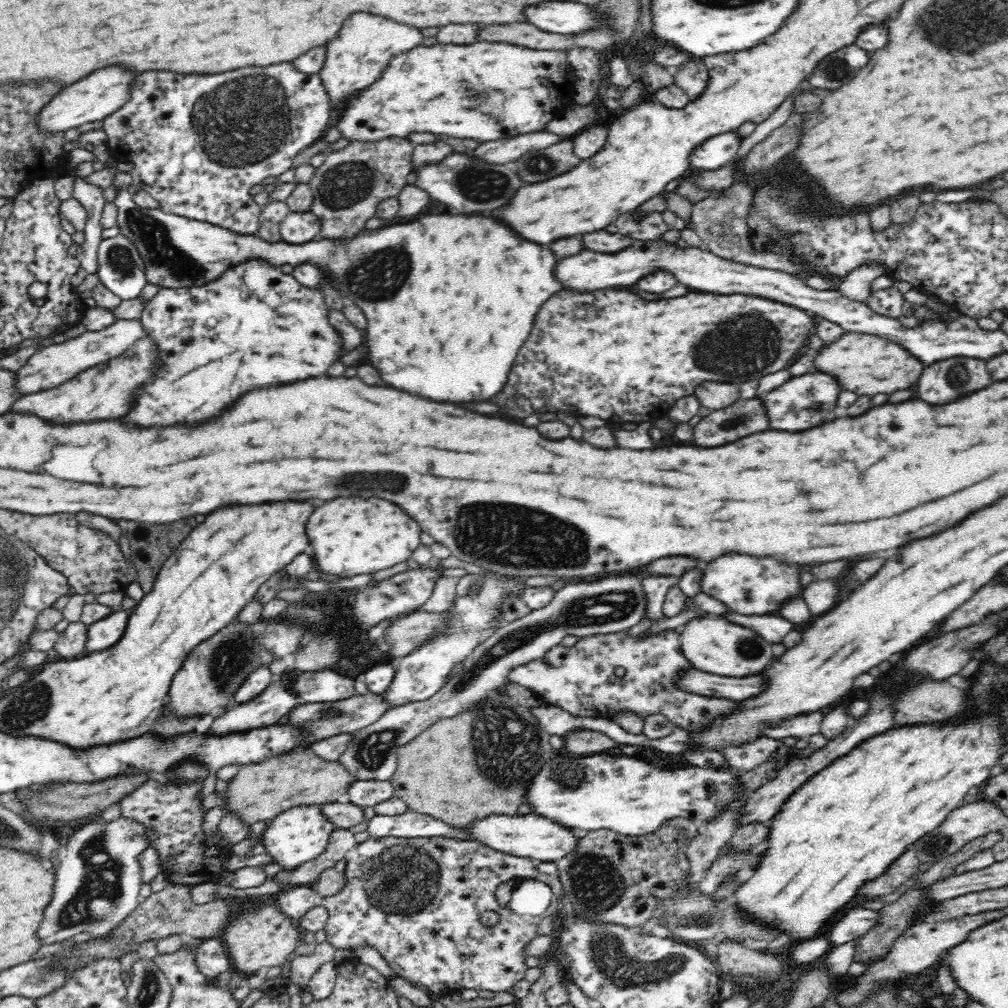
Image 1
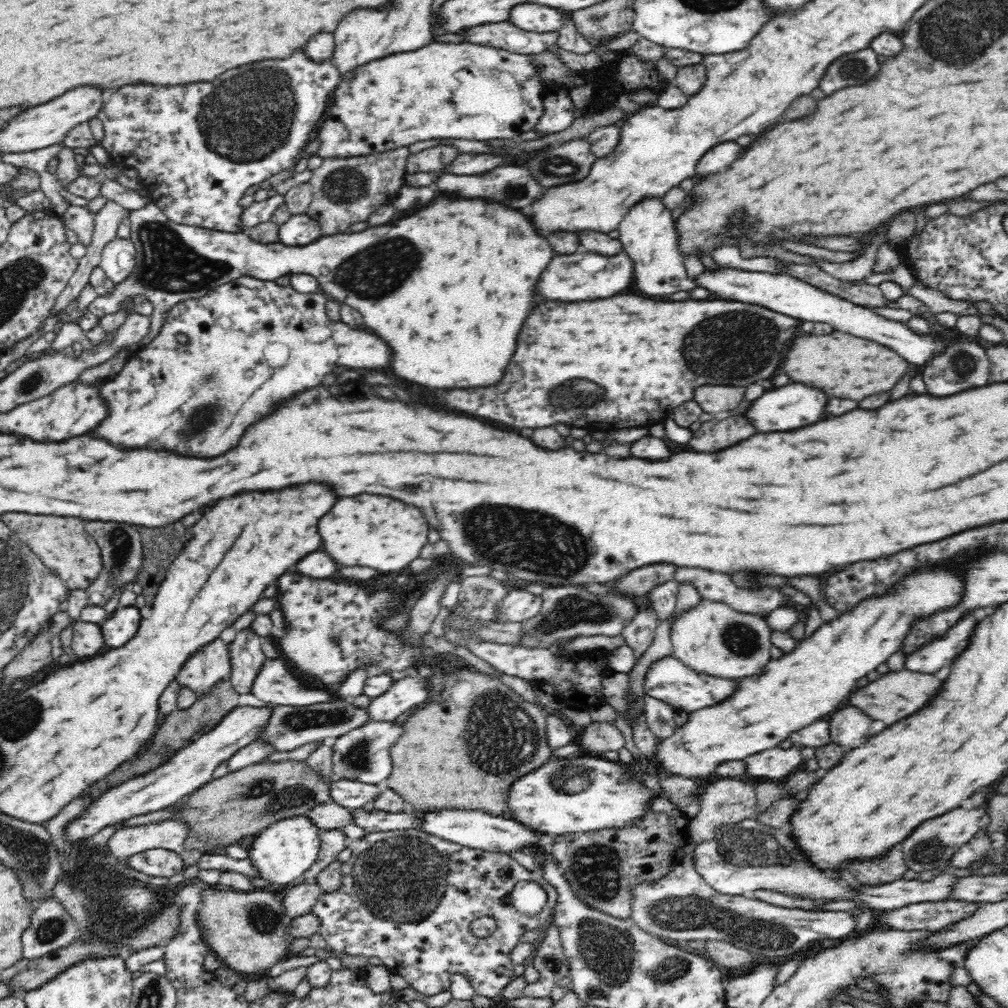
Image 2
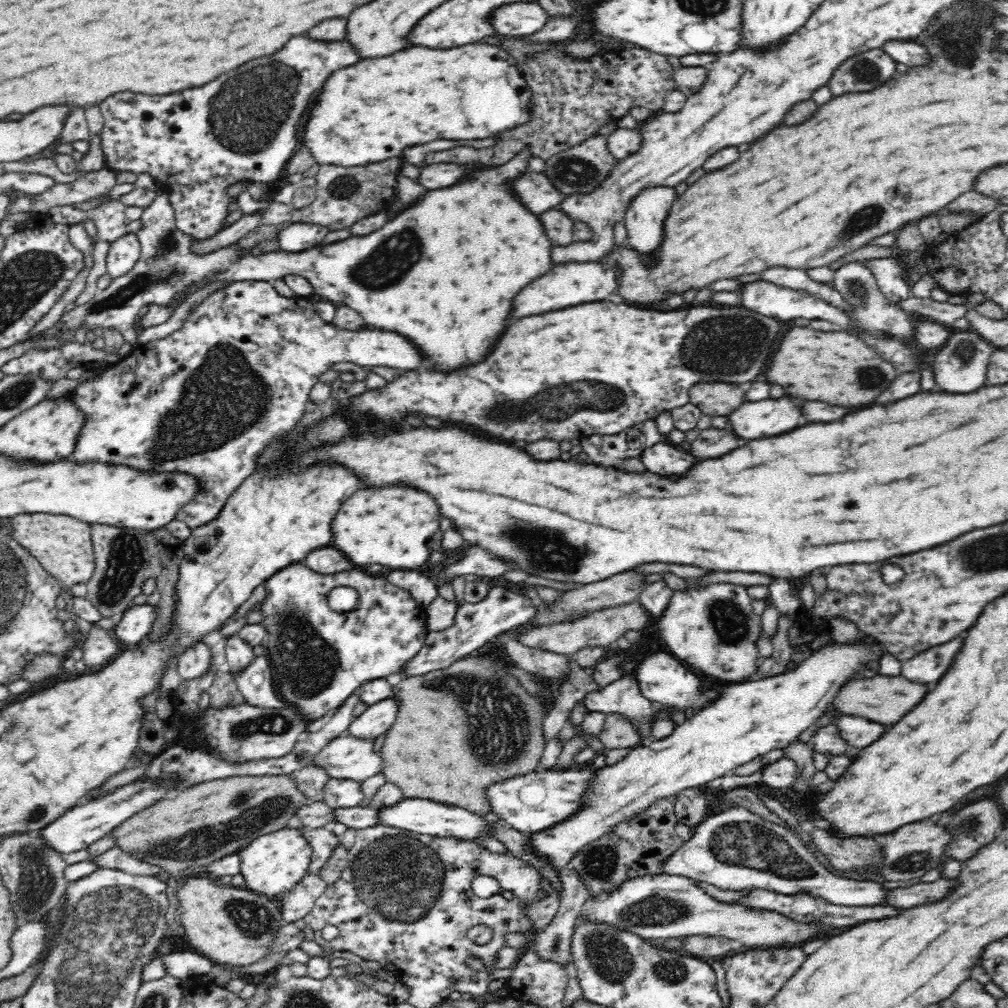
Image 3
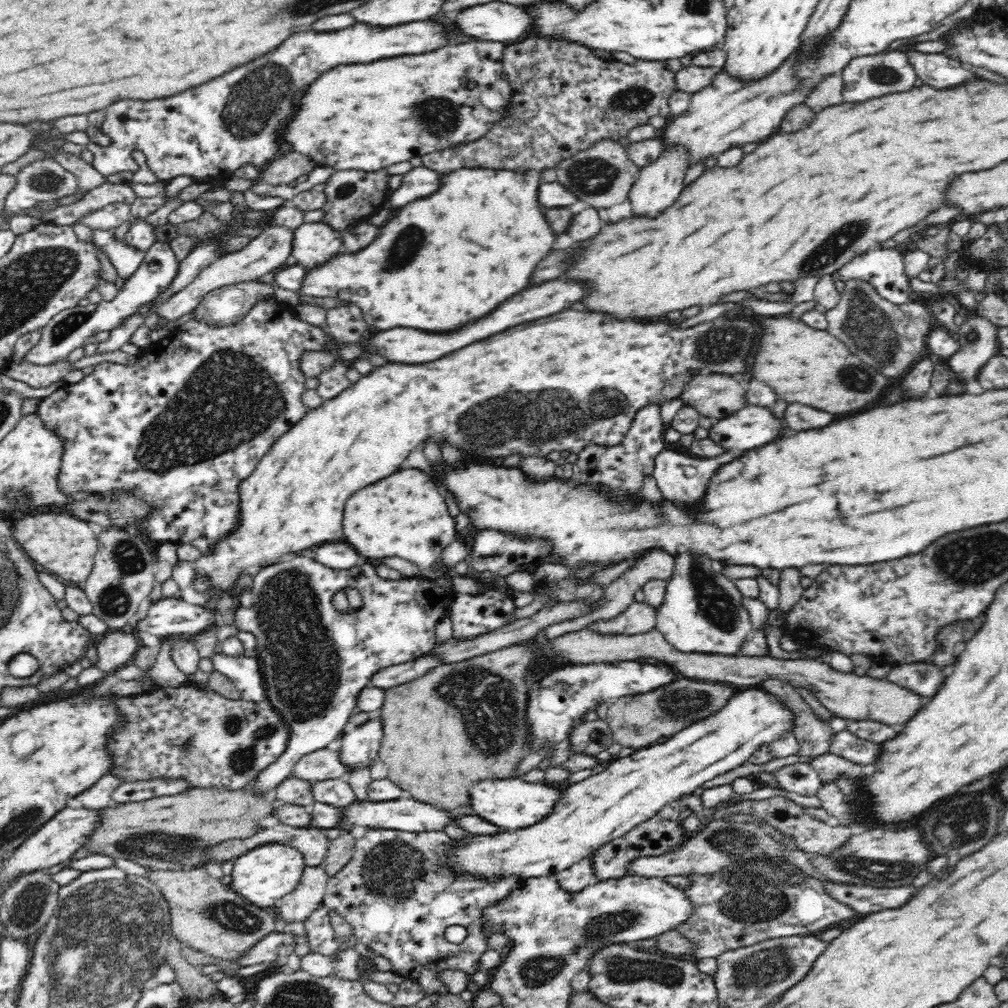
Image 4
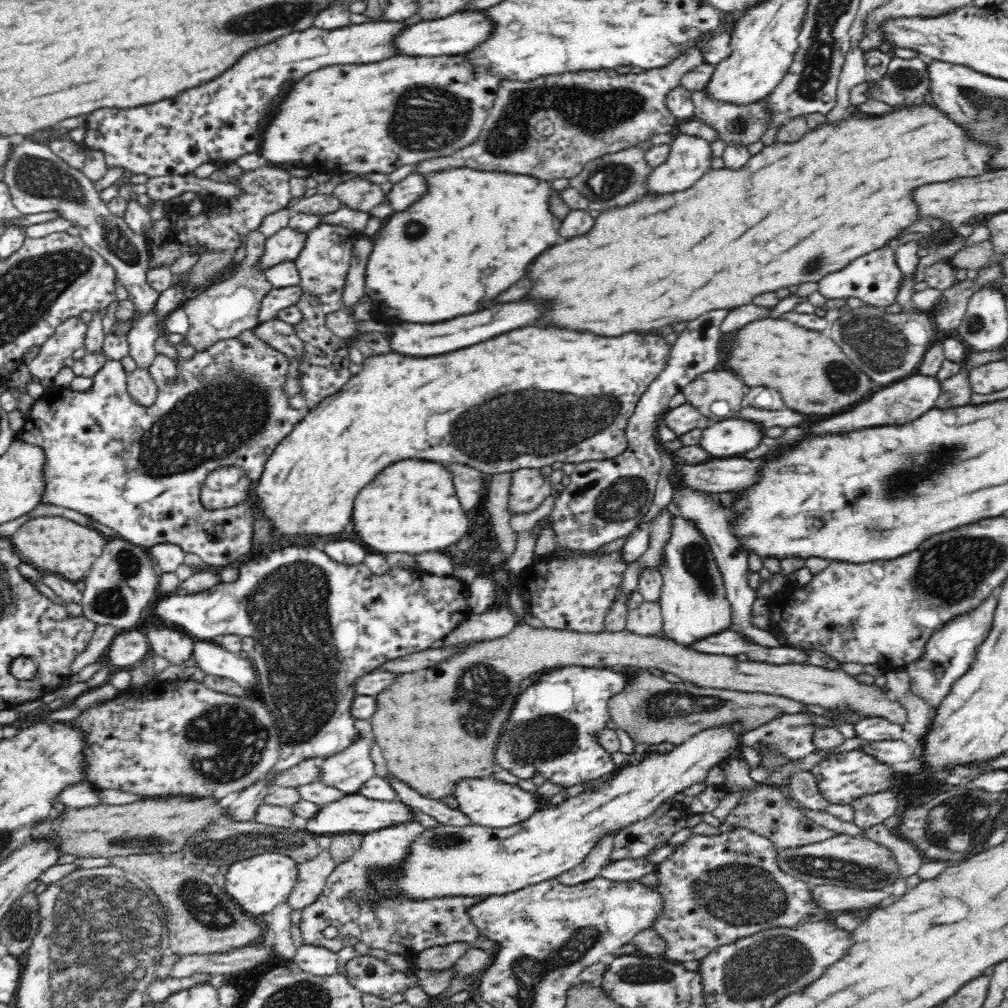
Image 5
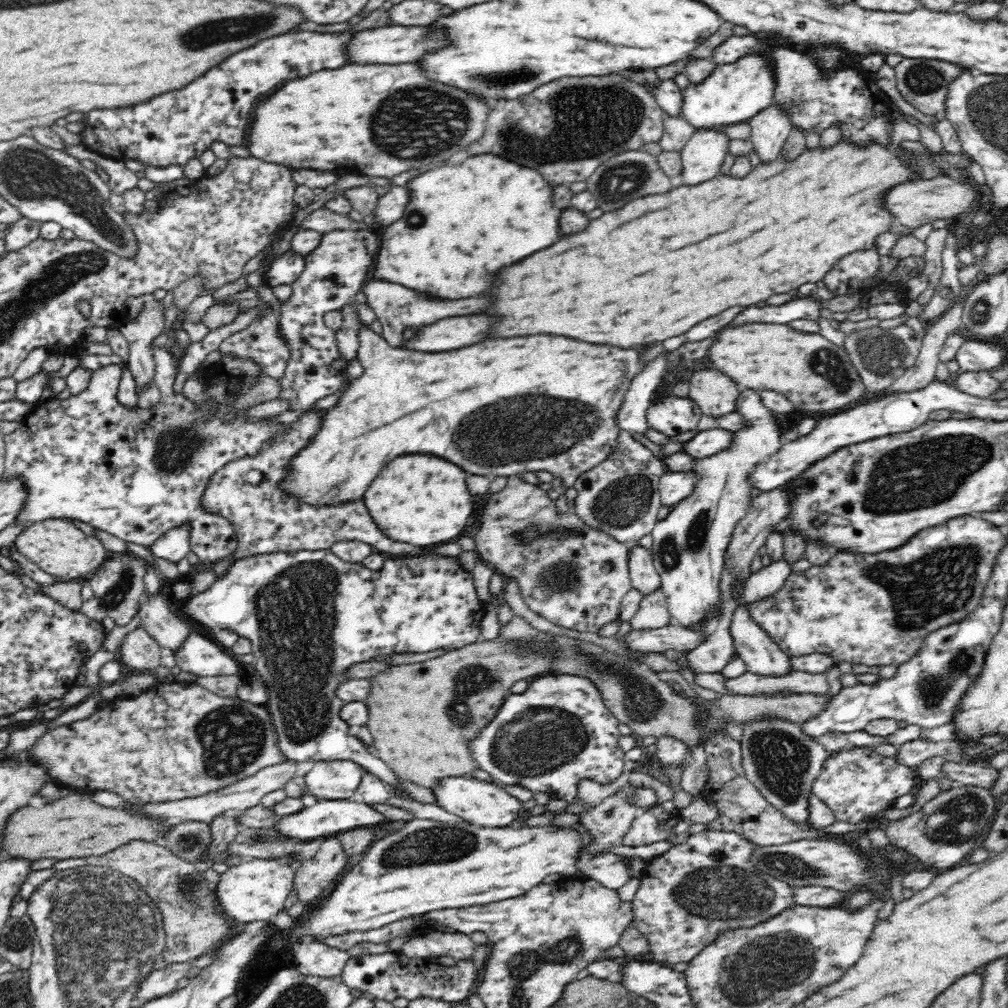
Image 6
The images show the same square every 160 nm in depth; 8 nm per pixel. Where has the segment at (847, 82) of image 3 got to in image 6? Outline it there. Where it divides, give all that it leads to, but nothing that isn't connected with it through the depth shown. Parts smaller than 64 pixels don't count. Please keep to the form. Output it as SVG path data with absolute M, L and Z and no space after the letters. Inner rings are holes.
M903 59L894 69L900 94L920 112L935 119L945 116L950 83L966 71L970 71L972 74L978 73L974 69L937 59Z

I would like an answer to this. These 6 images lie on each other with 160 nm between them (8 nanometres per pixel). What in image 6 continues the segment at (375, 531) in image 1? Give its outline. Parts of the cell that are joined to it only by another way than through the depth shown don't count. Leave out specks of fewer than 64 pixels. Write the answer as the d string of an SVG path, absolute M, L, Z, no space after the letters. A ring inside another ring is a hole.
M406 454L394 458L370 484L364 504L380 530L400 542L414 546L442 544L458 538L474 512L472 494L468 494L466 472L432 454Z

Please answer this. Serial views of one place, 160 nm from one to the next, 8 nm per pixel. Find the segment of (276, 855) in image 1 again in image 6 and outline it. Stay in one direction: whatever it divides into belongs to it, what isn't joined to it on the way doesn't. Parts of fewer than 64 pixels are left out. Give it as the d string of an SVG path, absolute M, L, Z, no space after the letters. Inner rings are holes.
M246 859L220 874L215 894L226 919L236 926L261 920L268 922L285 908L284 902L294 890L294 878L295 868L276 859Z

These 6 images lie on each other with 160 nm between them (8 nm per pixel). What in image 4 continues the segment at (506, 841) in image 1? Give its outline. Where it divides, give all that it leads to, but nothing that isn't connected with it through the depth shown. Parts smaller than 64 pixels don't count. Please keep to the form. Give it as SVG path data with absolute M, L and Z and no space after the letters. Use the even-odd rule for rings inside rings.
M398 797L394 800L372 801L372 800L354 800L348 806L340 807L342 818L334 828L352 830L356 826L364 826L367 829L396 829L410 832L424 832L424 830L440 830L451 824L449 811L440 811L430 804L416 802L416 800L402 800Z

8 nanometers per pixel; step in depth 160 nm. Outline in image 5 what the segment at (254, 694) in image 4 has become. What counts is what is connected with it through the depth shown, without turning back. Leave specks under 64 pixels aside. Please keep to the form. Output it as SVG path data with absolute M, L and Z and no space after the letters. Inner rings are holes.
M213 640L196 641L192 648L194 666L205 675L236 681L242 688L252 688L257 683L257 673L249 657L231 653Z

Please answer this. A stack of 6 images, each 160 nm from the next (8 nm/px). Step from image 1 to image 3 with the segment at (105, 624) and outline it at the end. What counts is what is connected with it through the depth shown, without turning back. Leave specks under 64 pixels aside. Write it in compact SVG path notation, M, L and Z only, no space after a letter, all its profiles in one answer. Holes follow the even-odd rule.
M156 604L134 605L126 610L111 632L124 646L136 644L140 639L147 638L157 616Z

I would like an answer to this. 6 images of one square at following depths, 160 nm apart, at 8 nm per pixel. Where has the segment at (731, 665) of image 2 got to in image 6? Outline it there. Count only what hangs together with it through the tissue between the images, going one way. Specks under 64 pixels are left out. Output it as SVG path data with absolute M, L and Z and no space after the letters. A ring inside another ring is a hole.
M756 390L740 392L736 403L736 412L742 416L743 426L733 433L734 437L730 447L724 448L712 456L696 460L691 471L695 476L692 494L688 494L686 498L672 506L668 515L664 519L658 520L653 526L650 535L653 539L650 549L653 564L661 578L662 590L667 596L670 616L674 624L682 625L687 629L702 622L706 616L710 616L710 610L714 608L714 604L720 598L718 582L722 576L725 554L732 542L733 531L736 530L735 524L748 514L751 507L753 499L751 492L754 488L751 480L756 466L766 464L770 457L784 446L782 428L780 428L775 414L764 406L760 400L760 394Z

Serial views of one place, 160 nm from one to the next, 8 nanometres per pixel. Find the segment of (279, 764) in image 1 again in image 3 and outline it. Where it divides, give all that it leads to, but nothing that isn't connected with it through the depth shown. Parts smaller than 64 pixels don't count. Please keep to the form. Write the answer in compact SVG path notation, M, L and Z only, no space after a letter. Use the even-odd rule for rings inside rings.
M290 775L230 776L194 785L182 790L174 798L162 798L152 806L126 818L108 836L113 838L114 846L122 851L174 877L180 876L186 869L205 867L223 856L238 853L259 836L284 829L296 810L308 803L309 800L300 793Z

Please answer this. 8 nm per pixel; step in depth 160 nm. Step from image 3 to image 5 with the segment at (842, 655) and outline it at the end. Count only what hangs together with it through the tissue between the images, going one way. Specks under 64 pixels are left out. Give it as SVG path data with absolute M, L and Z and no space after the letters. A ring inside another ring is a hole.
M731 726L700 731L680 746L674 747L668 754L647 753L638 765L629 763L619 767L611 774L611 779L595 793L583 792L576 797L567 798L555 808L543 806L530 818L505 829L490 829L474 824L458 826L439 823L430 828L424 827L424 832L413 838L412 844L408 846L408 854L402 858L398 866L384 866L384 868L370 866L366 870L366 876L379 900L404 898L410 901L428 901L436 898L484 900L492 896L512 894L525 887L558 878L578 866L604 834L612 830L619 831L622 826L648 818L660 804L674 794L681 793L684 788L696 782L702 782L712 766L719 766L728 756L739 754L741 737L742 734L734 733Z

